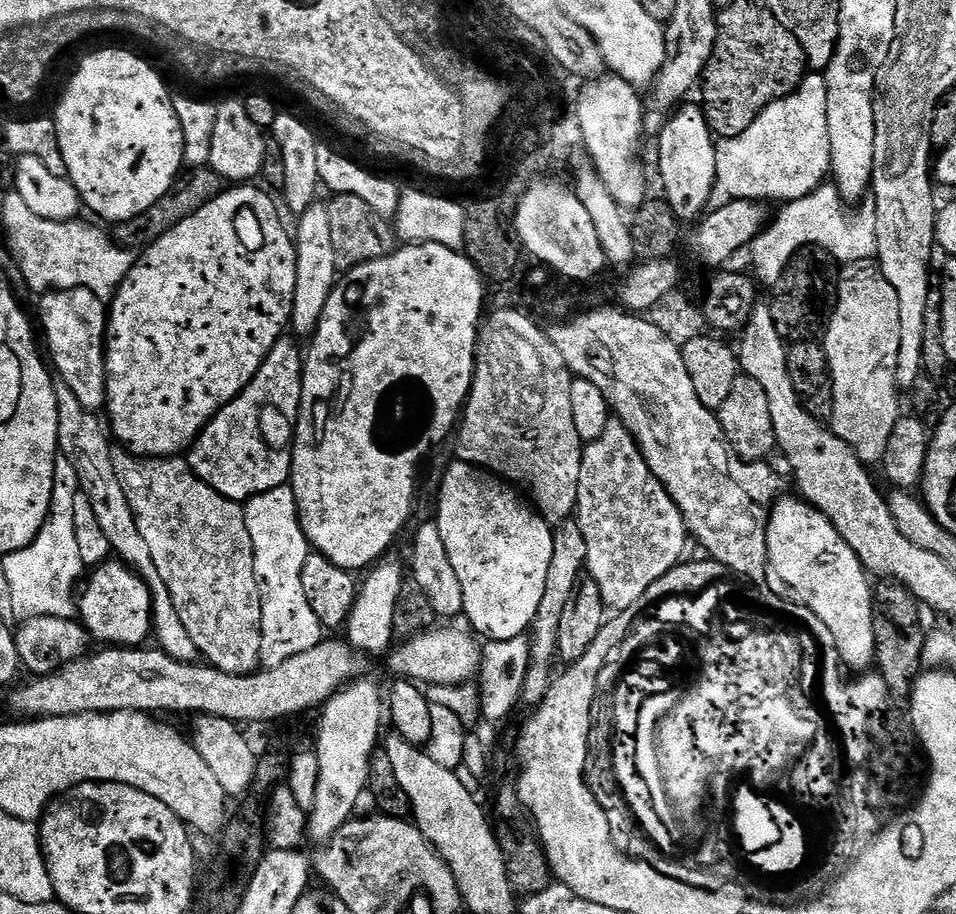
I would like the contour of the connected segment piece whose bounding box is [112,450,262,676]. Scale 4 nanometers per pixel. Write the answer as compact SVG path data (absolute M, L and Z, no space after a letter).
M116 450L112 454L112 462L122 494L126 494L126 502L130 502L138 534L142 534L150 549L158 578L166 582L174 610L178 610L178 618L182 618L186 634L194 638L197 653L211 667L231 676L255 673L261 667L262 602L254 570L254 542L247 530L245 505L206 486L206 482L192 473L192 467L184 458L149 458L133 456L127 450Z

